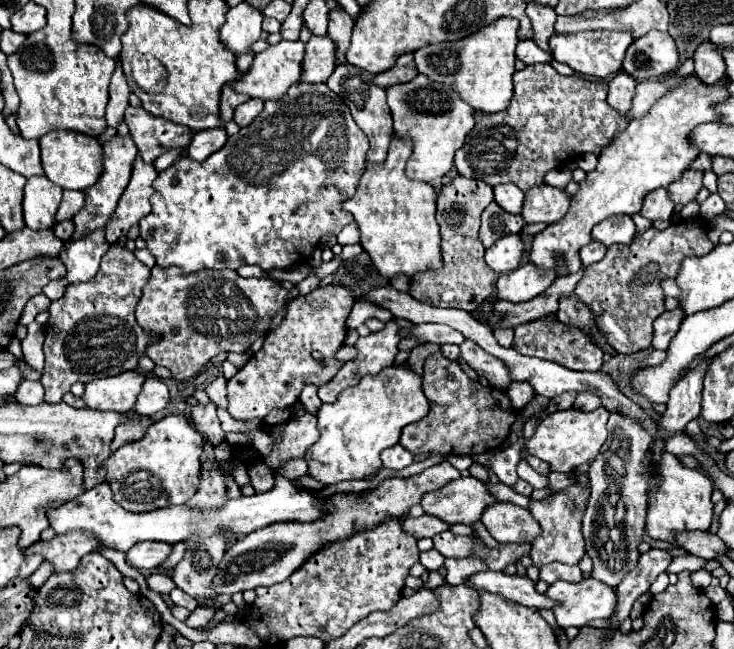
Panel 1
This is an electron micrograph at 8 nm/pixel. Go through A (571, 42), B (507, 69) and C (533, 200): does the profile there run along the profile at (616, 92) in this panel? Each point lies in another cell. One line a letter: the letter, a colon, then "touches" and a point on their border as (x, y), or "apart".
A: touches (614, 74)
B: apart
C: apart

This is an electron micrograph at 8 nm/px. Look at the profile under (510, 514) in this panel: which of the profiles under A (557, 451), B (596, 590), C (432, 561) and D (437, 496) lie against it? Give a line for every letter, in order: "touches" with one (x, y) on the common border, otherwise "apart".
A: apart
B: apart
C: apart
D: touches (485, 509)

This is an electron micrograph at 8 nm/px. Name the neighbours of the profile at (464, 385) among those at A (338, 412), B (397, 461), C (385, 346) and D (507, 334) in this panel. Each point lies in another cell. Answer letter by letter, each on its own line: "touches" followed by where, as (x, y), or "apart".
A: touches (422, 417)
B: touches (405, 448)
C: apart
D: apart

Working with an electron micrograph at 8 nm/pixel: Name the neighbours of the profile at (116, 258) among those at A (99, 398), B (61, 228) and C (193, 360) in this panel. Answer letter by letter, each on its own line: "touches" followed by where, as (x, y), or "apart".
A: touches (110, 376)
B: apart
C: touches (137, 304)

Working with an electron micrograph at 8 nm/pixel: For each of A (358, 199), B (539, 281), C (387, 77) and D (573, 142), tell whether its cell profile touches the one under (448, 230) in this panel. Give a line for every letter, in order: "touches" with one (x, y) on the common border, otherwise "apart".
A: touches (439, 242)
B: touches (495, 285)
C: apart
D: touches (476, 179)

